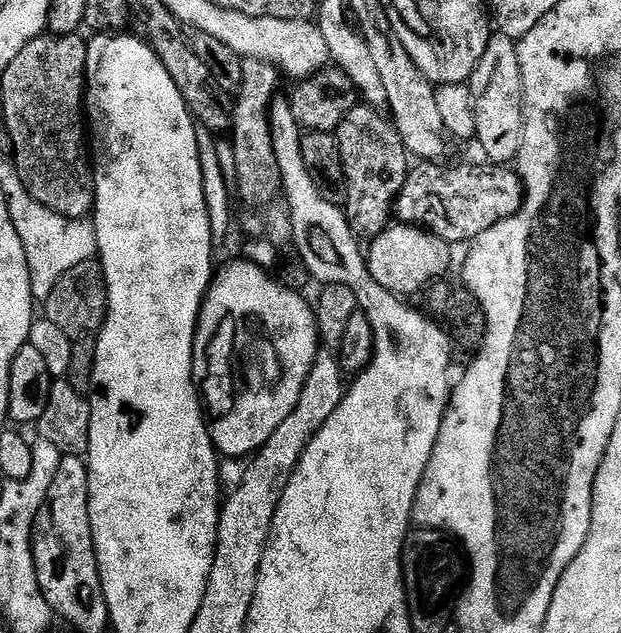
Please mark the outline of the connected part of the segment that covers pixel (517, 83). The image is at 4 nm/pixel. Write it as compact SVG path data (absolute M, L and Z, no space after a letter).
M501 33L491 34L484 57L470 76L468 86L474 102L476 143L482 146L483 153L487 155L485 158L491 164L513 164L522 147L522 78L517 42Z

